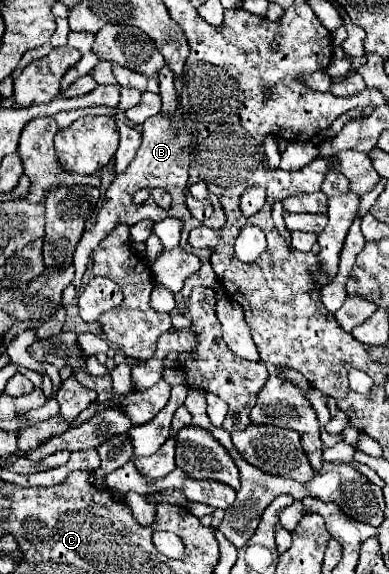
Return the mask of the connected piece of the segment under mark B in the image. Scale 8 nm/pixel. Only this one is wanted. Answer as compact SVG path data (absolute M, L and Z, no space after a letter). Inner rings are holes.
M177 101L177 111L173 117L167 117L167 115L155 115L155 117L149 117L143 125L141 125L141 147L135 155L135 159L129 163L129 167L121 173L121 175L115 175L113 183L107 187L107 193L103 197L103 203L101 203L101 209L97 213L97 219L95 219L95 225L91 229L87 229L75 249L75 255L73 255L73 267L75 267L75 277L71 281L71 285L67 289L63 289L63 297L61 297L61 305L67 307L75 297L77 297L77 289L81 289L81 279L85 275L85 269L87 269L87 263L89 263L89 255L93 253L93 249L103 241L103 237L107 237L107 233L111 233L111 229L115 225L121 225L121 223L127 223L127 225L134 225L139 221L150 219L154 222L161 221L166 217L177 217L183 221L183 229L181 229L181 247L189 253L195 253L203 267L201 271L197 271L195 275L191 275L183 289L181 289L181 295L187 299L193 291L193 287L197 285L203 285L203 287L217 287L217 277L211 269L211 263L209 263L209 257L211 257L211 249L195 249L187 243L187 235L191 229L195 227L211 227L211 229L223 229L225 225L225 213L223 213L222 206L218 198L211 193L209 195L209 201L213 204L213 214L209 219L205 221L197 221L191 217L191 213L187 211L185 207L185 195L183 195L183 189L187 187L187 169L189 169L189 145L191 145L191 131L187 131L185 127L185 119L183 119L183 107L181 103ZM143 187L163 187L165 191L169 191L172 197L171 209L168 211L159 208L154 202L146 202L142 205L135 204L133 202L133 193L143 189Z

